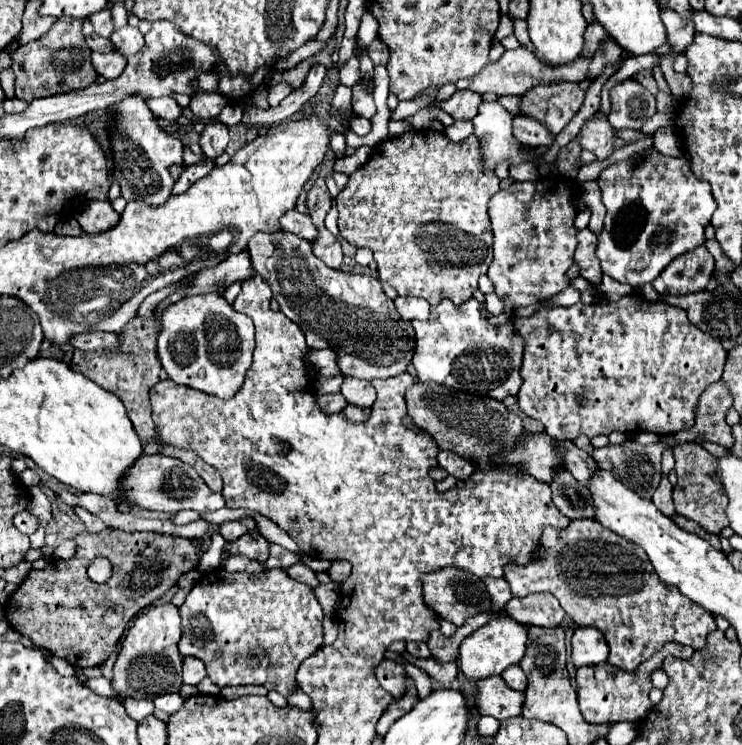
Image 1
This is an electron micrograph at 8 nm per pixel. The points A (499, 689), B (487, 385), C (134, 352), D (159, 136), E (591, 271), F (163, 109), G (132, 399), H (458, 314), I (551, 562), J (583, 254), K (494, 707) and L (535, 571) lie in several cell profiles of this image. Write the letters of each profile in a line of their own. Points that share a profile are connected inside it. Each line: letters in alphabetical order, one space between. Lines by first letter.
A K
B H
C G
D
E J
F
I L

